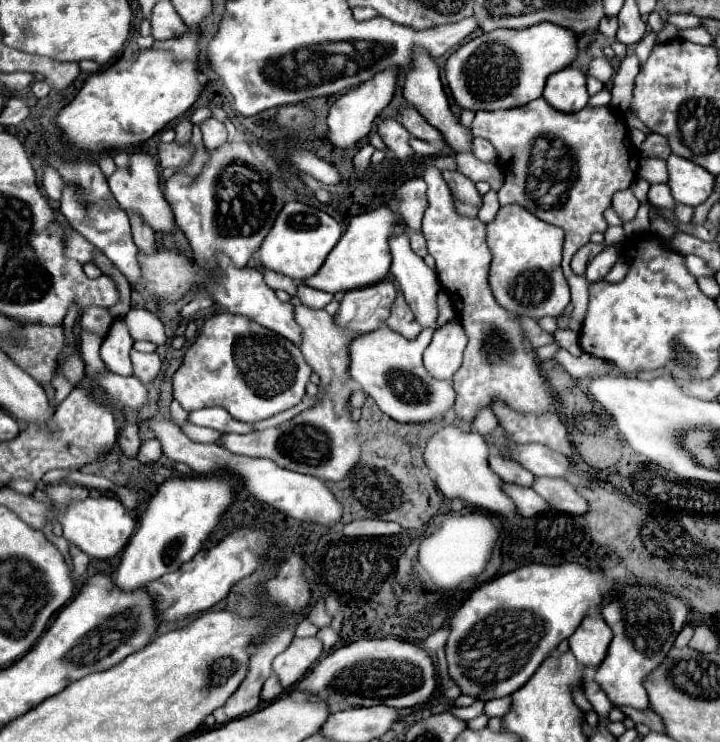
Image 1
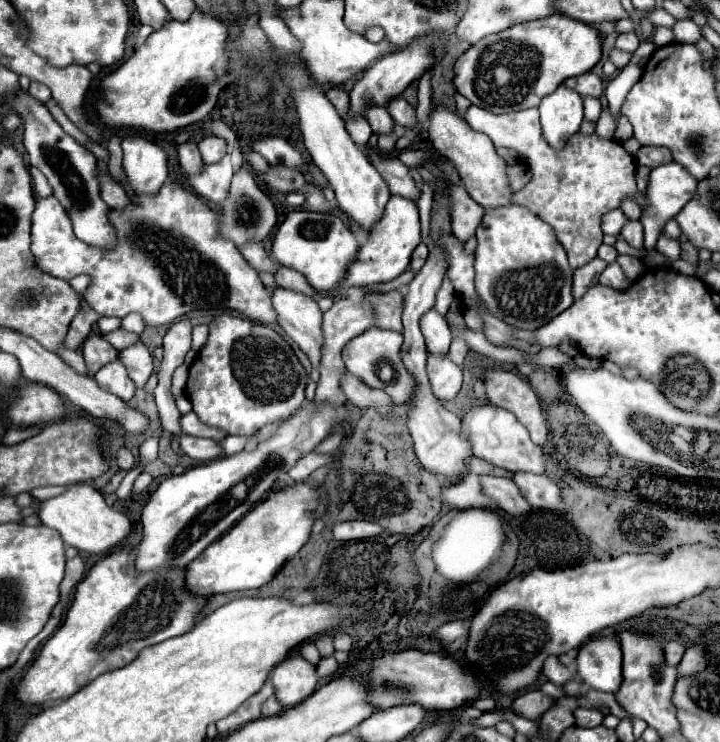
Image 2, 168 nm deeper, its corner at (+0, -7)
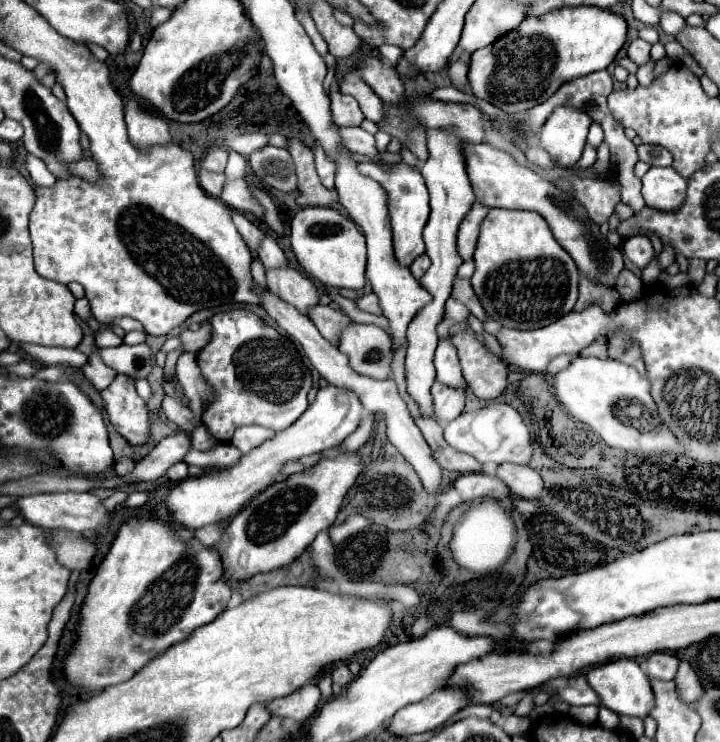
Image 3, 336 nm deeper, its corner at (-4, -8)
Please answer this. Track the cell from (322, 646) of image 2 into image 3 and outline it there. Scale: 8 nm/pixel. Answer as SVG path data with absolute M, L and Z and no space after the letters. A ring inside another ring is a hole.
M340 662L340 664L334 664L334 666L332 666L332 678L334 678L334 682L338 682L340 686L346 686L354 676L352 676L352 672L348 670L346 662Z

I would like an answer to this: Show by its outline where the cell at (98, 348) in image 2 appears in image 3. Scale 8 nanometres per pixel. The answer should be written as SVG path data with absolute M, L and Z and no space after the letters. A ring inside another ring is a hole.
M98 350L88 356L88 362L82 366L82 372L86 374L88 380L92 380L94 388L96 388L98 392L104 390L104 388L116 378L116 372L114 372L112 368L108 368L108 366L100 360Z

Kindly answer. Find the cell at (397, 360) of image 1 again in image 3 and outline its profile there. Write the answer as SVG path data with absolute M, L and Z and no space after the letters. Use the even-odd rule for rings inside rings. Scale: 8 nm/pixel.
M352 322L340 336L340 352L348 354L350 366L358 374L374 376L380 380L392 376L392 338L378 326Z

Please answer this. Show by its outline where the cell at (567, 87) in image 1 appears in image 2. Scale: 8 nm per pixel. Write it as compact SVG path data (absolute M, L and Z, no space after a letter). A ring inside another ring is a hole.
M560 85L552 95L544 97L538 111L542 135L554 149L562 149L566 145L566 141L580 129L584 117L582 97L564 85Z

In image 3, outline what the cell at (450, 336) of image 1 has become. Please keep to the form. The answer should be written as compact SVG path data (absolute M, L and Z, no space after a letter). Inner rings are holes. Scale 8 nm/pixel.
M438 380L432 384L432 398L434 416L440 422L450 422L464 410L464 392L456 392L456 388L448 388Z

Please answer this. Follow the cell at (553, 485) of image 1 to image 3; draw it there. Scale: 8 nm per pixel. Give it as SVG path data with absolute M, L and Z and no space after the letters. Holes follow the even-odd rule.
M500 464L496 476L508 484L514 496L526 500L540 500L544 494L544 482L536 470L518 464Z

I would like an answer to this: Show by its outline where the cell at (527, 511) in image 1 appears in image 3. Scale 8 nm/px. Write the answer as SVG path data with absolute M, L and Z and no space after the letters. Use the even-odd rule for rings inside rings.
M462 474L456 482L454 488L460 492L462 500L474 500L474 498L494 498L494 500L504 500L510 496L510 488L498 480L494 474Z

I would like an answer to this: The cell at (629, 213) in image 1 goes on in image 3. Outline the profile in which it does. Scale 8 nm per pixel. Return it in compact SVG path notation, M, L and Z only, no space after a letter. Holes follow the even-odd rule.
M632 236L624 242L624 254L642 270L654 258L656 252L646 236Z

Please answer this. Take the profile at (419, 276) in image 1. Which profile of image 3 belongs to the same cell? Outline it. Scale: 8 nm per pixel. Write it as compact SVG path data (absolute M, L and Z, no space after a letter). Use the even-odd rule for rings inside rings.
M444 338L438 342L436 354L434 354L434 366L436 366L436 380L448 386L466 388L466 382L462 378L462 370L458 364L458 352L450 338Z

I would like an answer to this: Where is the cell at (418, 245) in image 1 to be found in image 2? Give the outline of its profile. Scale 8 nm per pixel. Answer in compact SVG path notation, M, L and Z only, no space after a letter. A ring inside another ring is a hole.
M420 243L414 253L412 253L412 261L410 261L410 269L412 271L420 271L420 267L426 263L426 257L428 257L428 247L424 243Z

